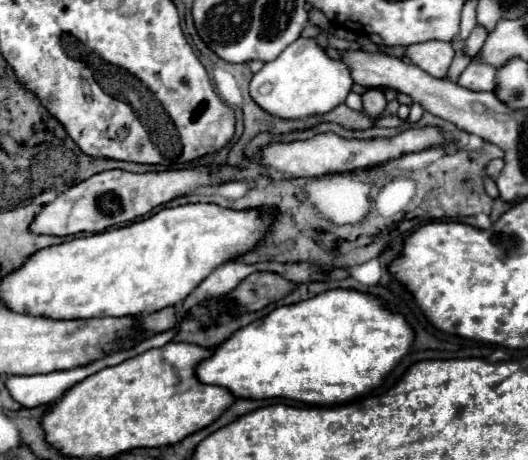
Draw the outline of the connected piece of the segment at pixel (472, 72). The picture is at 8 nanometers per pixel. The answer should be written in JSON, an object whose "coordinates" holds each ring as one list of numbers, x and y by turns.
{"coordinates":[[474,56,470,66,460,74,458,84,462,88,474,90,474,92,494,90,494,76,496,76,496,68,486,64,486,62,482,62,480,56]]}

